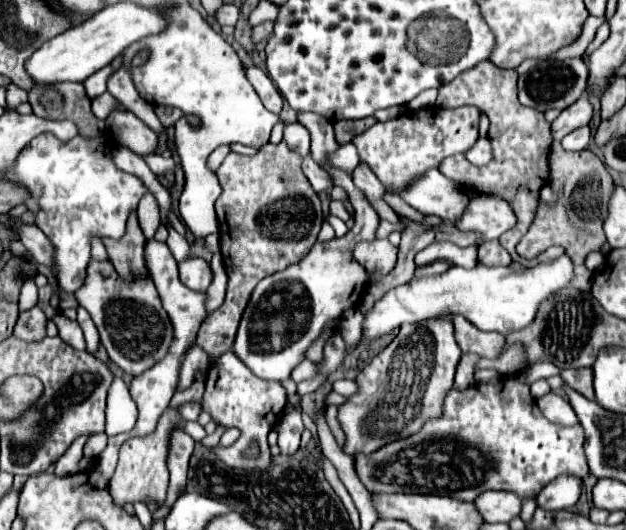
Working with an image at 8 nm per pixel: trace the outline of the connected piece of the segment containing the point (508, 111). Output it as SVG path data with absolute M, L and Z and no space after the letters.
M482 62L474 66L472 70L462 72L456 76L450 84L444 84L438 92L436 106L440 108L458 108L458 106L476 106L484 110L484 114L490 118L492 126L492 160L484 166L474 166L466 162L462 156L452 156L446 158L440 164L440 172L452 180L456 186L464 190L472 190L480 196L494 196L504 202L508 202L518 218L514 230L508 230L502 234L500 244L510 252L514 262L520 262L522 266L534 266L540 264L542 260L554 260L564 254L564 248L554 246L542 252L538 258L526 260L516 254L516 244L518 240L526 234L528 226L534 220L536 208L540 204L540 190L550 182L550 146L552 146L552 132L550 132L550 122L544 118L544 112L526 108L518 102L516 94L516 80L518 74L514 70L502 70L494 66L492 62Z

